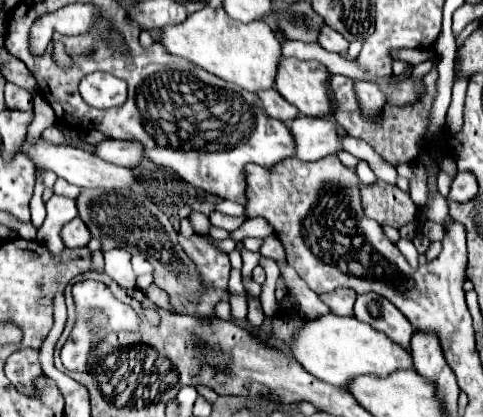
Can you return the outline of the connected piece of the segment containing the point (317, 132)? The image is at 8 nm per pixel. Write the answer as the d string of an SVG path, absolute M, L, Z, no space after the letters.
M297 117L289 123L289 131L293 135L295 141L295 157L301 161L317 161L323 159L327 155L333 155L337 151L341 151L341 143L337 139L339 129L333 121L329 119L313 119L313 117Z

